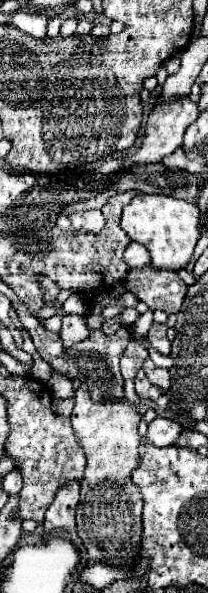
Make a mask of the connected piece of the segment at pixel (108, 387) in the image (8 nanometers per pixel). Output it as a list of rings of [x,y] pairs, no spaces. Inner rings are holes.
[[[17,310],[17,318],[21,322],[21,326],[29,332],[39,356],[43,360],[47,360],[51,364],[51,368],[59,374],[65,374],[69,378],[79,378],[81,384],[85,384],[93,396],[93,400],[101,400],[101,398],[123,398],[123,376],[119,370],[119,360],[129,344],[129,332],[125,328],[121,328],[115,336],[107,336],[101,330],[93,330],[89,334],[89,338],[85,342],[79,342],[77,346],[73,346],[71,350],[65,350],[61,344],[59,334],[53,334],[49,330],[45,330],[45,326],[41,322],[37,322],[37,318],[33,318],[29,312],[21,312]]]

